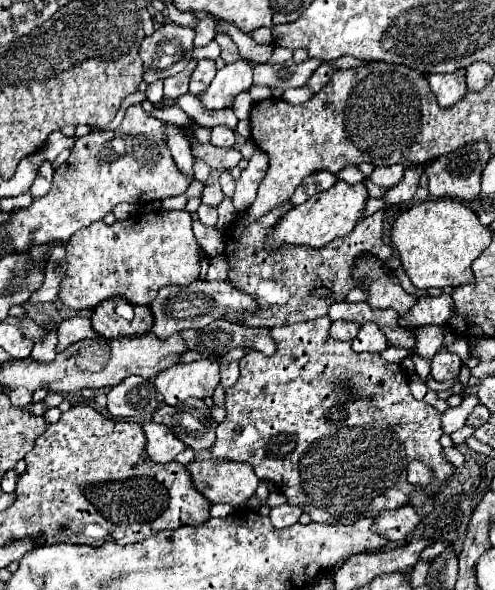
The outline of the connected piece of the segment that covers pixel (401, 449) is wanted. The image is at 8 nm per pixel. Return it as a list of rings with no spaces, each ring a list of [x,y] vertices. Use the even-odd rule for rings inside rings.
[[[322,316],[322,318],[316,318],[312,322],[274,326],[272,338],[278,344],[276,354],[264,356],[260,352],[248,350],[248,354],[240,360],[240,376],[238,376],[236,384],[226,390],[226,404],[224,404],[226,406],[226,418],[222,420],[222,424],[216,430],[218,438],[216,438],[214,448],[210,450],[210,456],[212,458],[224,458],[224,460],[236,460],[236,462],[250,462],[254,466],[258,478],[272,480],[278,486],[278,490],[286,494],[288,504],[302,506],[304,512],[310,514],[310,518],[314,522],[320,522],[320,524],[352,524],[358,518],[376,518],[380,510],[396,510],[396,508],[408,504],[408,496],[412,492],[412,486],[406,480],[406,466],[412,460],[420,460],[420,462],[432,466],[432,470],[436,474],[436,478],[434,478],[436,488],[448,482],[454,468],[452,468],[452,464],[448,464],[444,460],[442,446],[438,442],[440,436],[442,436],[442,412],[438,412],[434,406],[430,406],[426,402],[418,402],[410,394],[408,376],[404,374],[400,364],[390,364],[380,354],[370,354],[370,352],[356,354],[350,348],[350,342],[334,340],[328,334],[330,324],[332,324],[332,320],[328,316]]]

